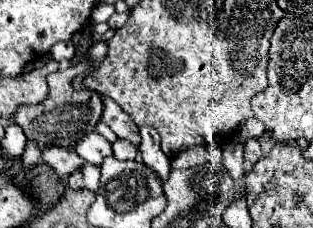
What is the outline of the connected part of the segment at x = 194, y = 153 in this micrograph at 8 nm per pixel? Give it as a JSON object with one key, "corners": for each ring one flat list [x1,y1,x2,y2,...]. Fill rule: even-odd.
{"corners":[[190,147,172,159,172,169,196,167,196,165,202,165,208,161,220,165,222,163,222,149,220,147]]}

